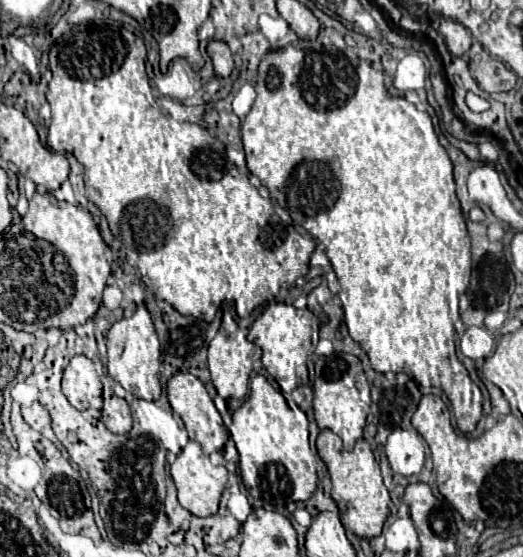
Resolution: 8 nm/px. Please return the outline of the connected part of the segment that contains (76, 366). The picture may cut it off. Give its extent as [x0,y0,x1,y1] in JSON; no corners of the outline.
[62,356,102,410]

